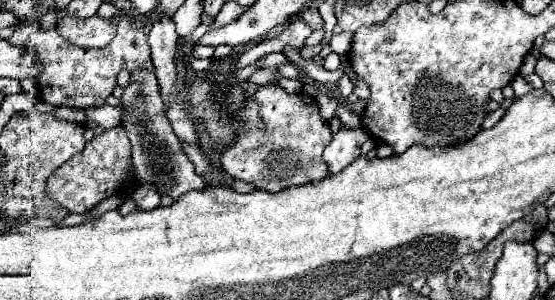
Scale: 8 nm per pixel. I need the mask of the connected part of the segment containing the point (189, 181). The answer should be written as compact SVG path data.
M153 72L131 74L131 82L121 96L121 106L123 106L121 122L133 144L133 168L143 182L157 184L159 192L171 198L179 198L189 190L201 190L207 186L205 180L197 176L193 162L185 156L179 138L173 134L173 128L165 118L163 112L165 104L161 100L158 81Z

